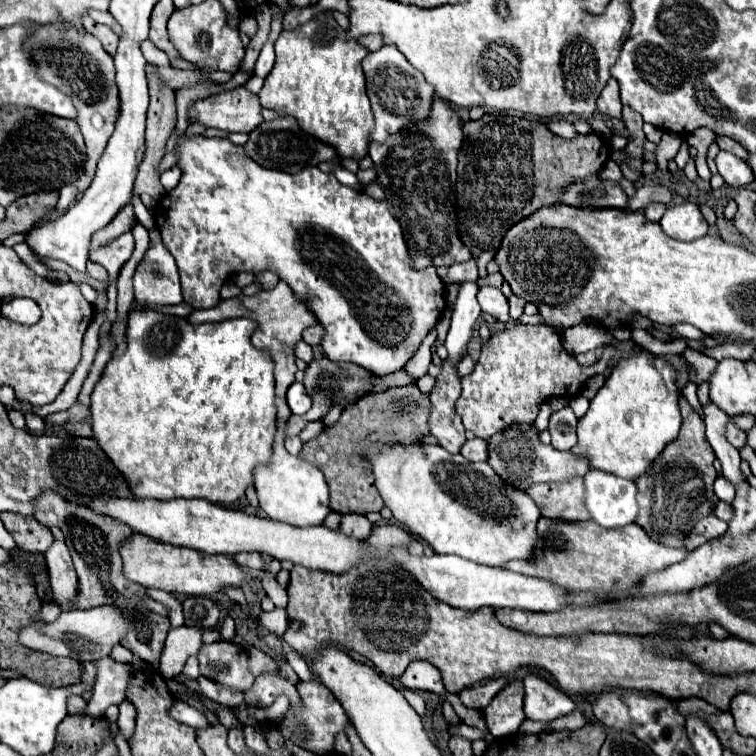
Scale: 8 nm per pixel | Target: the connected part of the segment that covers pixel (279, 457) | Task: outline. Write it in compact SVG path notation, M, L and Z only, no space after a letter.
M279 421L277 427L279 429L277 429L275 445L273 445L273 459L269 465L259 465L255 469L255 477L253 477L259 505L267 513L267 517L275 519L275 521L283 521L283 523L289 523L295 527L321 525L325 521L325 517L331 513L327 481L315 465L303 461L301 457L293 457L285 451L285 447L283 447L285 423Z

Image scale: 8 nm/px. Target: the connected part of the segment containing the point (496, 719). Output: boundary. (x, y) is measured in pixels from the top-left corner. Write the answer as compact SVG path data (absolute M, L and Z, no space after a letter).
M513 681L503 687L485 709L485 723L493 737L507 737L517 733L523 721L523 683Z

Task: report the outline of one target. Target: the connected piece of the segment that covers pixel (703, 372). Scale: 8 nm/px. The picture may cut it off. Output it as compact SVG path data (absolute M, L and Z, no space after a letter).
M687 347L687 351L683 355L689 361L689 365L693 365L693 369L695 369L695 375L697 375L695 383L697 385L701 385L709 377L709 373L715 369L715 365L717 365L715 359L707 357L707 355L703 355L703 353L695 351L695 349L689 349L689 347Z

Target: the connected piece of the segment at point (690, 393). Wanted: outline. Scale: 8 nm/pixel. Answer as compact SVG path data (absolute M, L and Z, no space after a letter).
M687 383L687 385L683 387L683 395L685 395L685 399L689 401L689 405L697 409L699 417L705 419L705 415L703 415L703 407L701 407L701 403L699 403L699 399L697 399L697 385L695 385L695 383Z

